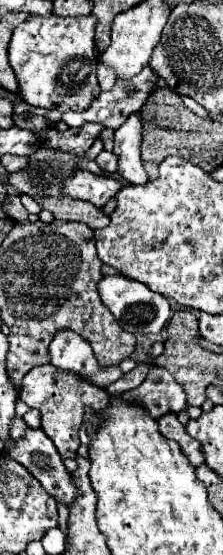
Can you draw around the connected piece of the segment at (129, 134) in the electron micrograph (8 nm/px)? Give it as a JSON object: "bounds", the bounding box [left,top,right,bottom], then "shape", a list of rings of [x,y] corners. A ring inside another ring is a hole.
{"bounds":[114,113,148,185],"shape":[[[140,113],[130,115],[128,121],[116,129],[114,153],[118,155],[118,173],[132,185],[148,183],[148,175],[140,161],[140,141],[142,141],[142,121]]]}

